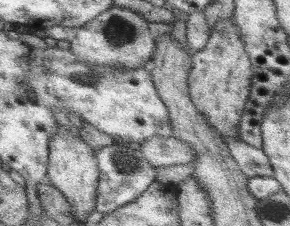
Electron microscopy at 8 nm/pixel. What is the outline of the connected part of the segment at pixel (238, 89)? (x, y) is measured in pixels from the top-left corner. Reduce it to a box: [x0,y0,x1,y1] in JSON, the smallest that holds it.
[188,20,252,139]

